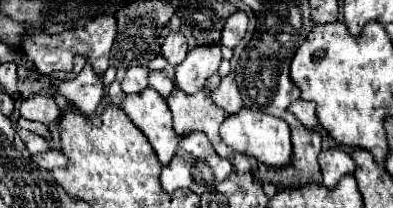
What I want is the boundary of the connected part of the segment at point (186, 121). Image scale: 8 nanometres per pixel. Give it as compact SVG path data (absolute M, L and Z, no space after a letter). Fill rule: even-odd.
M174 86L172 94L166 98L166 102L174 116L174 130L178 136L192 132L192 130L200 130L208 136L214 150L222 158L228 158L234 162L236 172L250 172L250 168L252 168L250 158L234 154L234 150L230 150L222 142L222 138L218 134L218 126L224 120L226 112L218 110L218 106L214 106L214 100L208 96L206 88L198 90L198 94L182 94L182 90L178 90Z

